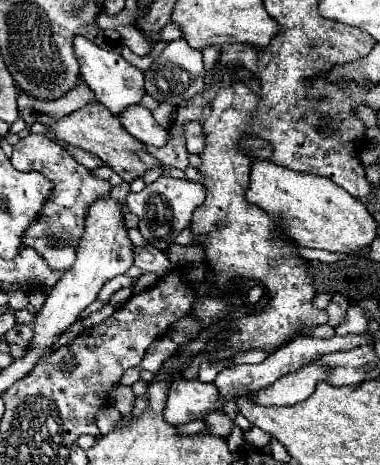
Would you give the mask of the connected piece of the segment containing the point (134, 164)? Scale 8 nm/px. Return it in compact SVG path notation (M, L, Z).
M86 104L86 108L80 108L78 112L72 112L70 116L64 116L62 120L50 120L50 116L42 116L42 120L38 120L38 122L44 124L60 142L72 144L76 148L82 148L82 150L92 152L98 158L102 158L102 162L106 166L114 168L126 182L136 180L146 170L150 170L152 166L158 164L158 160L154 156L144 152L144 144L138 142L136 138L132 138L124 130L120 120L104 104Z

